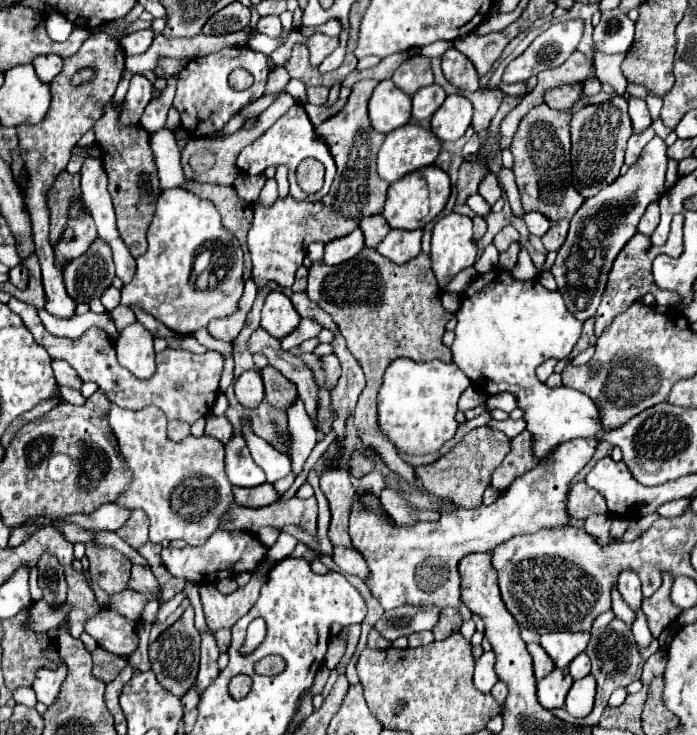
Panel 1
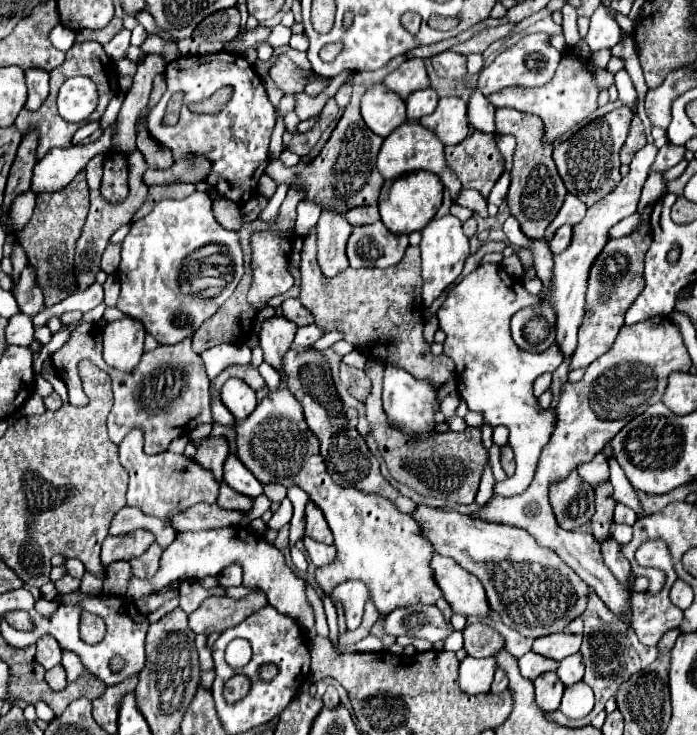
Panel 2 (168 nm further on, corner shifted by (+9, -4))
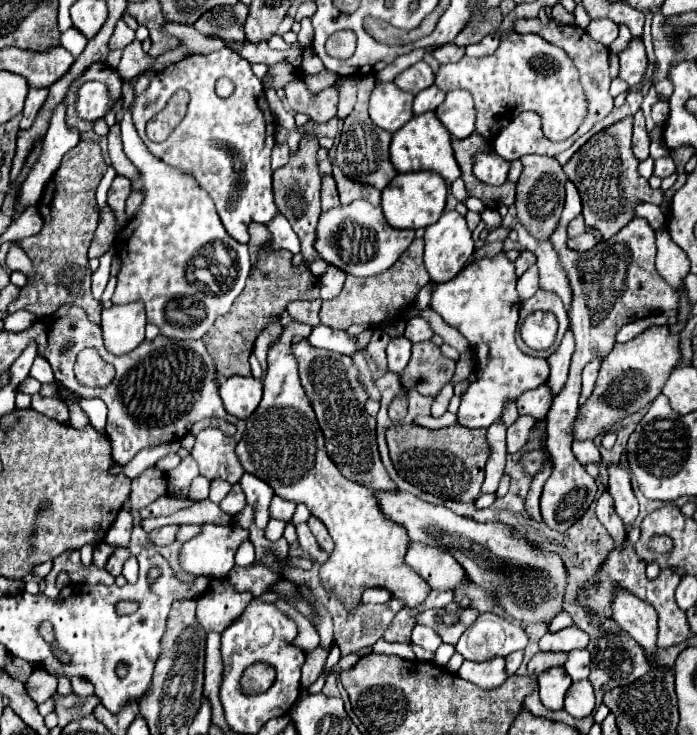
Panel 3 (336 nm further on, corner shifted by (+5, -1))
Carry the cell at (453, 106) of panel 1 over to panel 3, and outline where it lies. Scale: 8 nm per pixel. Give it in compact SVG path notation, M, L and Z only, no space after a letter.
M452 90L436 108L438 120L454 138L466 138L474 132L474 102L466 90Z

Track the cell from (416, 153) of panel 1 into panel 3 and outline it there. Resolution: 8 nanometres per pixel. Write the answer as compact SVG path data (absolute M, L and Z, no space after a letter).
M434 112L414 116L398 132L394 132L392 142L390 142L390 160L398 172L432 170L432 172L440 174L446 180L446 184L452 184L456 178L460 178L460 168L458 168L458 164L454 160L454 152L452 152L452 136L442 126L442 122L436 118Z

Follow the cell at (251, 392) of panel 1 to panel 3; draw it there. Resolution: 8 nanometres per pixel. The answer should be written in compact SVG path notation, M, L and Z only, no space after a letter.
M230 376L220 384L220 398L228 414L246 420L262 400L262 380L252 376Z

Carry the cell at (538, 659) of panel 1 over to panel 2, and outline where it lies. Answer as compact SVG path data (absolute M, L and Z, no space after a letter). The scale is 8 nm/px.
M530 651L530 653L526 653L524 657L518 659L518 667L520 667L520 673L526 679L534 681L538 675L542 675L546 671L556 671L558 669L558 661L552 661L548 657L542 657L542 655Z

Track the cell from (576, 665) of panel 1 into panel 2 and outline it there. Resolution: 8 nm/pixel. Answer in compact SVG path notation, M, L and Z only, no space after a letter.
M576 653L576 655L570 655L568 659L562 659L560 661L560 667L558 667L558 677L562 679L562 683L568 687L568 685L574 685L582 679L584 675L584 663L582 663L582 655Z

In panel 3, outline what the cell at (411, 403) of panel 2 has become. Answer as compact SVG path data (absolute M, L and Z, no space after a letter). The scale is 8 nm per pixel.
M400 336L400 344L398 338L390 338L386 354L388 354L388 370L394 374L402 374L408 360L410 360L410 340Z

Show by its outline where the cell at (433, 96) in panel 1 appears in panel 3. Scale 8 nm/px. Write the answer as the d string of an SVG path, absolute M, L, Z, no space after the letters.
M430 86L430 88L422 90L414 98L414 114L418 116L418 114L424 114L428 110L436 110L444 102L444 96L446 94L440 88L436 88L436 86Z

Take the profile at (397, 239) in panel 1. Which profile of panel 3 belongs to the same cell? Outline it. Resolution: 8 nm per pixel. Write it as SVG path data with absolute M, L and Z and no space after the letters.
M356 200L350 206L322 212L318 222L316 252L322 256L324 262L334 264L344 272L350 272L354 276L374 276L388 270L410 246L412 240L414 230L396 230L388 226L380 206L372 206L366 200Z

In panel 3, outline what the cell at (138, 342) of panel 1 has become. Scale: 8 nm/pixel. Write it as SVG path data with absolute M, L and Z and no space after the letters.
M132 302L124 306L112 306L110 310L102 310L100 326L104 332L106 350L116 356L124 356L144 342L144 304Z

